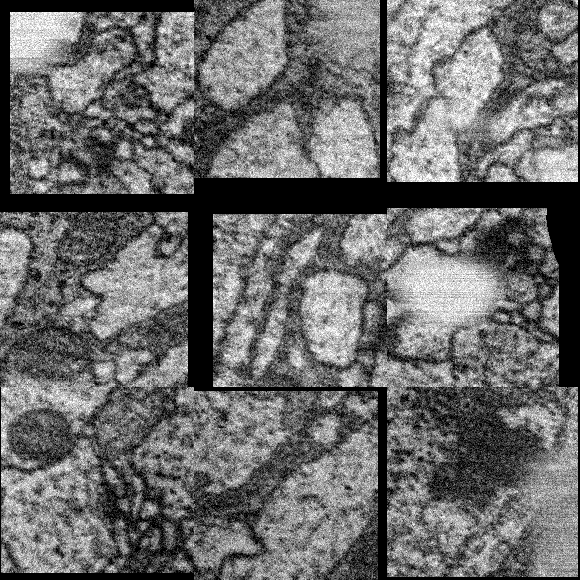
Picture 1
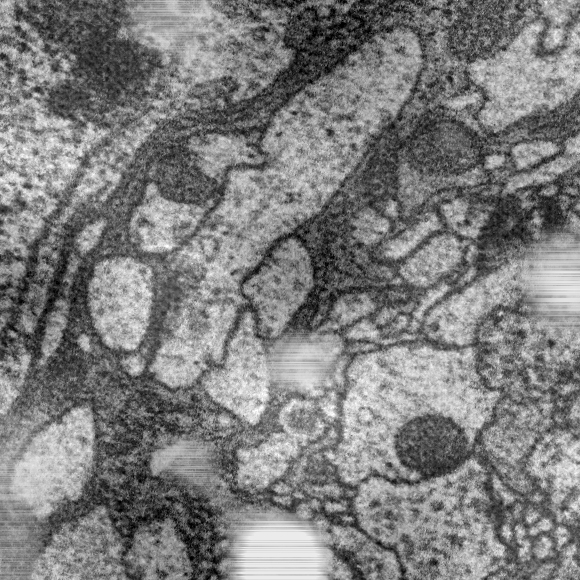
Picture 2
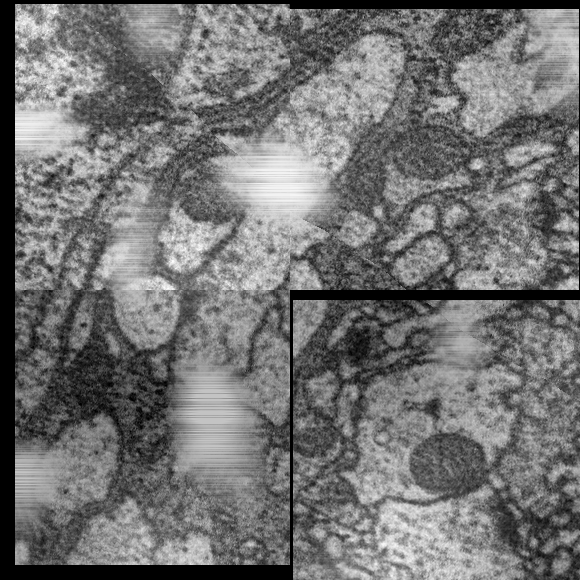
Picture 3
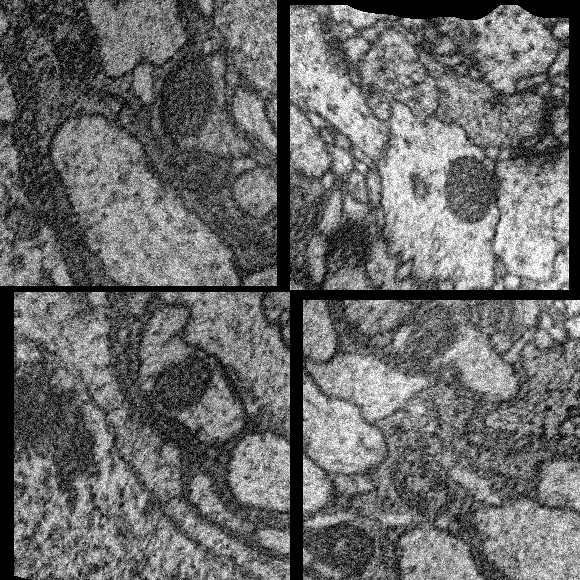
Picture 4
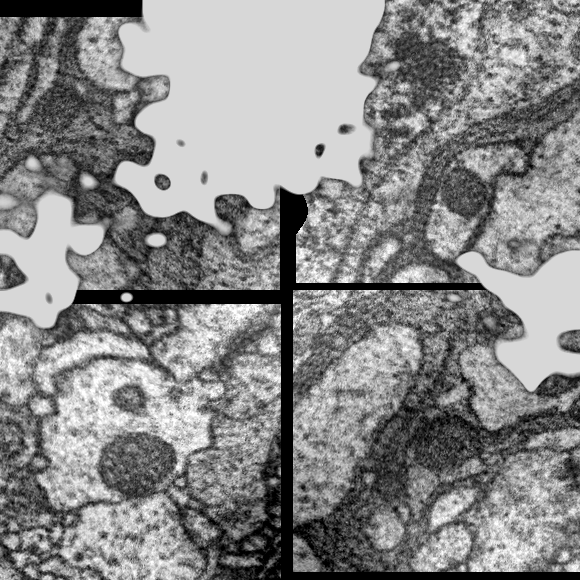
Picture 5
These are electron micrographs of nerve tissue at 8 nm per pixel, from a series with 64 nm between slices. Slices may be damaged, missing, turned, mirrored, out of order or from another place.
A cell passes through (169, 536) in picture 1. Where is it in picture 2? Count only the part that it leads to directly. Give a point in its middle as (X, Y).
(562, 535)

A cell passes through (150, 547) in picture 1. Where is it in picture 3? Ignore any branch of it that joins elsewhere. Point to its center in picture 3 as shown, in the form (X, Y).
(563, 561)

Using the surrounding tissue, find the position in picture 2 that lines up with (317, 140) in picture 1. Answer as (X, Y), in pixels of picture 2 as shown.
(131, 543)

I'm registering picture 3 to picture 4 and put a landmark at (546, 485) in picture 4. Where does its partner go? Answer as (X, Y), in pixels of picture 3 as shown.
(179, 557)

